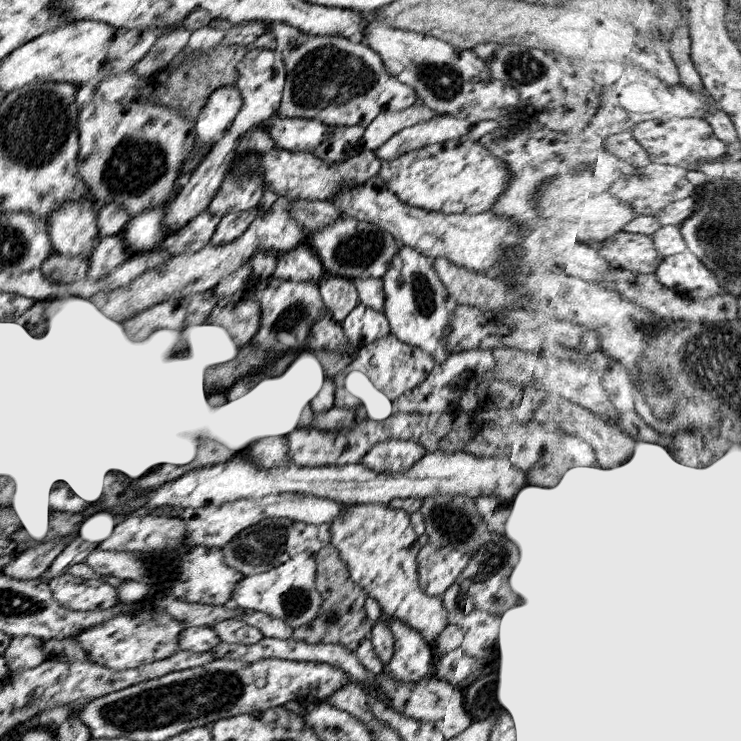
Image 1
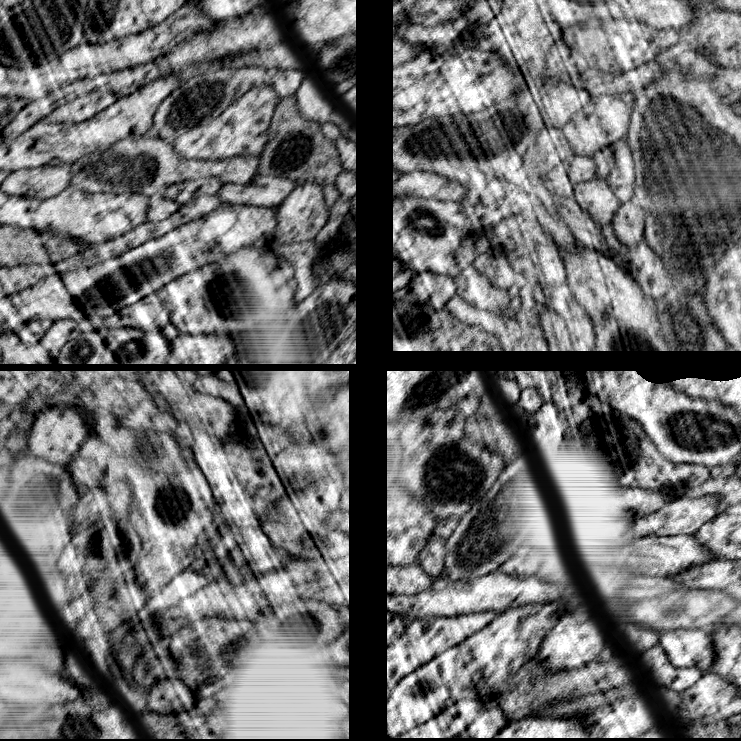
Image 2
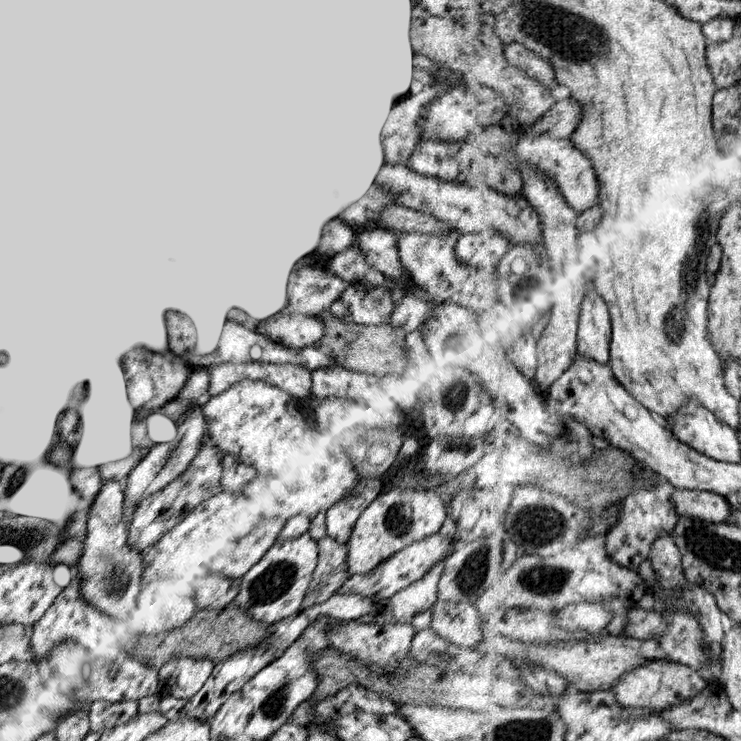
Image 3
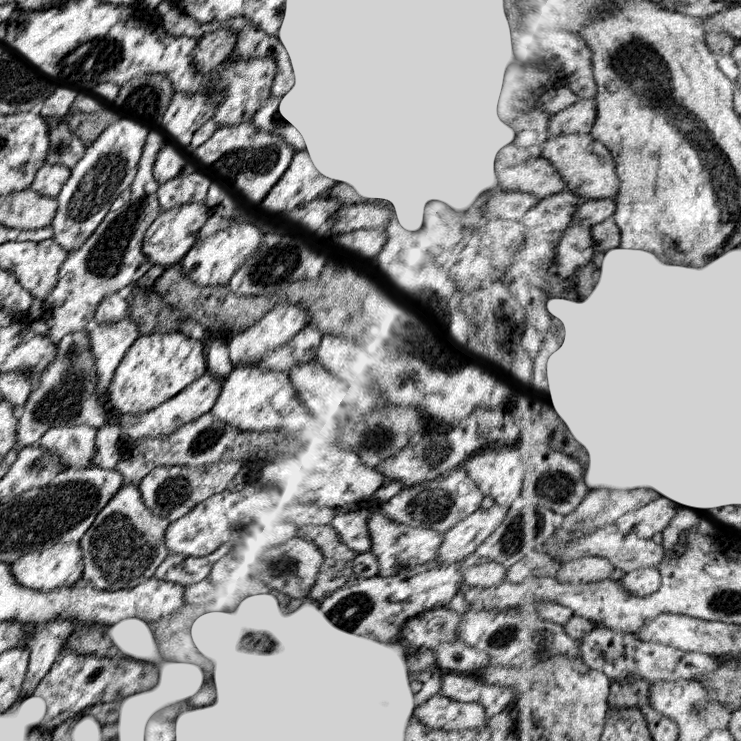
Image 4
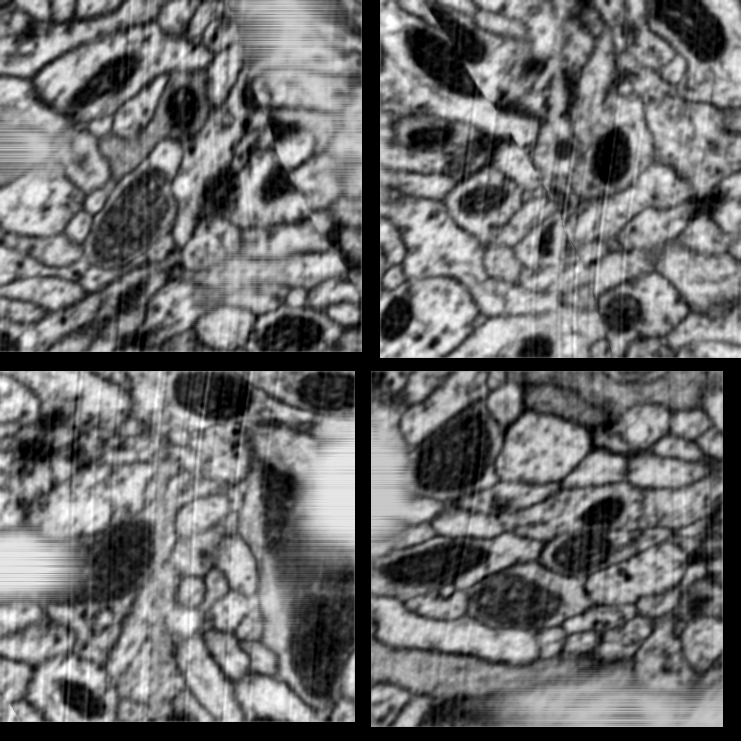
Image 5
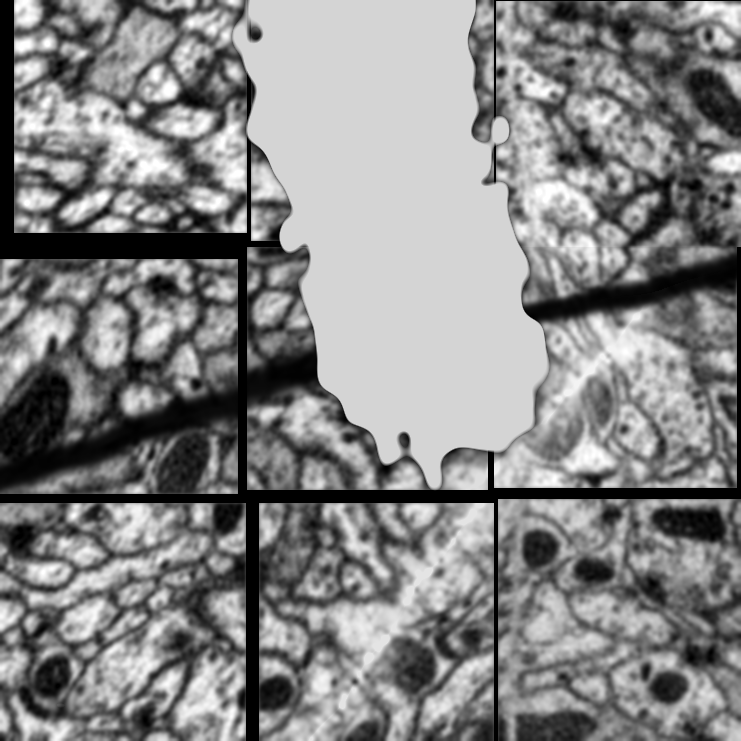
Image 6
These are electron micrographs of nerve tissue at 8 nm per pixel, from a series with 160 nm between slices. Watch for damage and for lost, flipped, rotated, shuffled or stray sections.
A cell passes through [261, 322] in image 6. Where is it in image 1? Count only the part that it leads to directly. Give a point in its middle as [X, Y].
[338, 297]

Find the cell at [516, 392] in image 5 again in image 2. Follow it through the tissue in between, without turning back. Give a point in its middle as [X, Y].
[489, 722]

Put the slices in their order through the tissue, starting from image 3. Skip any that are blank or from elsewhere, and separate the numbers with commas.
3, 4, 5, 2, 1, 6

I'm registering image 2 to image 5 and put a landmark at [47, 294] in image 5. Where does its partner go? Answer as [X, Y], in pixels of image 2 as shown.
[398, 631]

